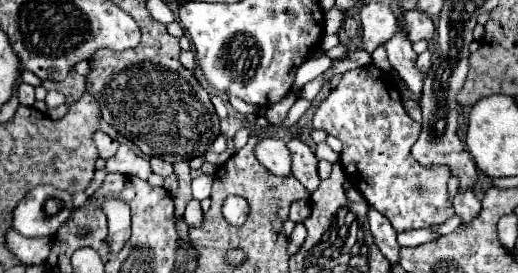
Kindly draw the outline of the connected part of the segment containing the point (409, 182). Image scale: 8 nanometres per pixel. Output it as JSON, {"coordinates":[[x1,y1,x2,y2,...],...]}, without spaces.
{"coordinates":[[374,65,364,67,364,69,354,69,346,72,340,79,338,89,334,89,316,109,312,125,316,129,326,129,330,135,342,141,342,153,340,153,340,163,342,169,348,177,348,181,364,195,370,207,380,211,384,217,390,219,392,227,398,233,410,231,410,229,428,229,432,225,442,225,446,219,454,217,454,207,450,201,448,193,448,179,450,179,450,169,442,165,434,167,424,167,420,165,410,149,416,143,422,125,418,121,412,121,408,113,402,107,394,77]]}

